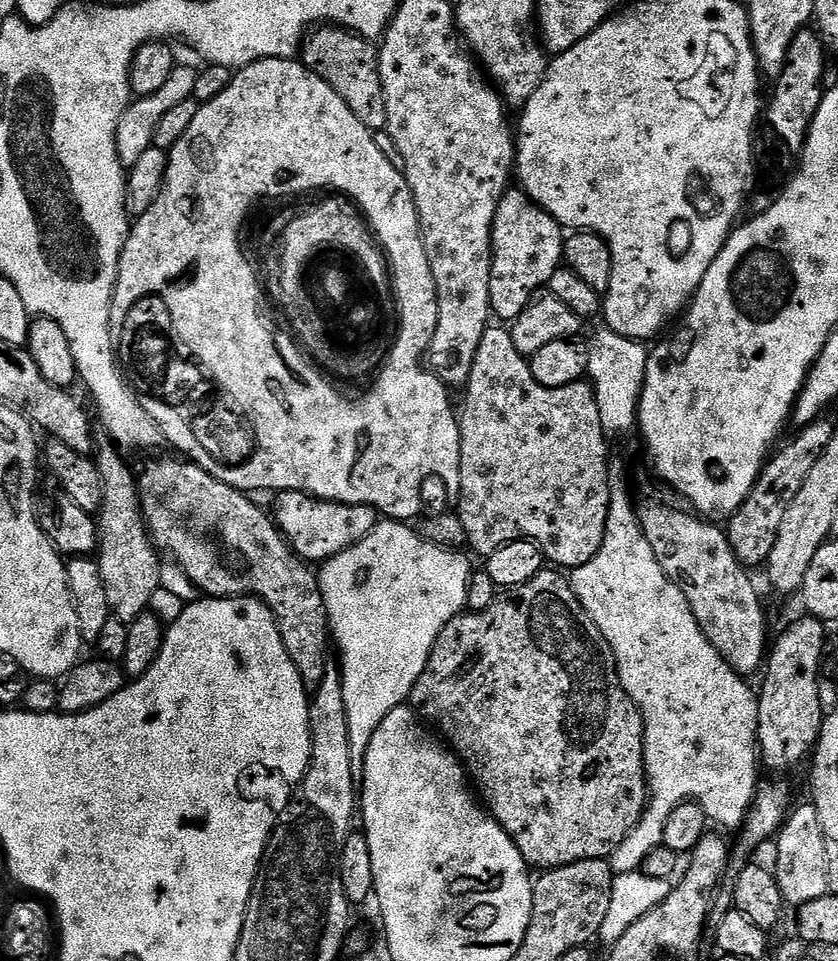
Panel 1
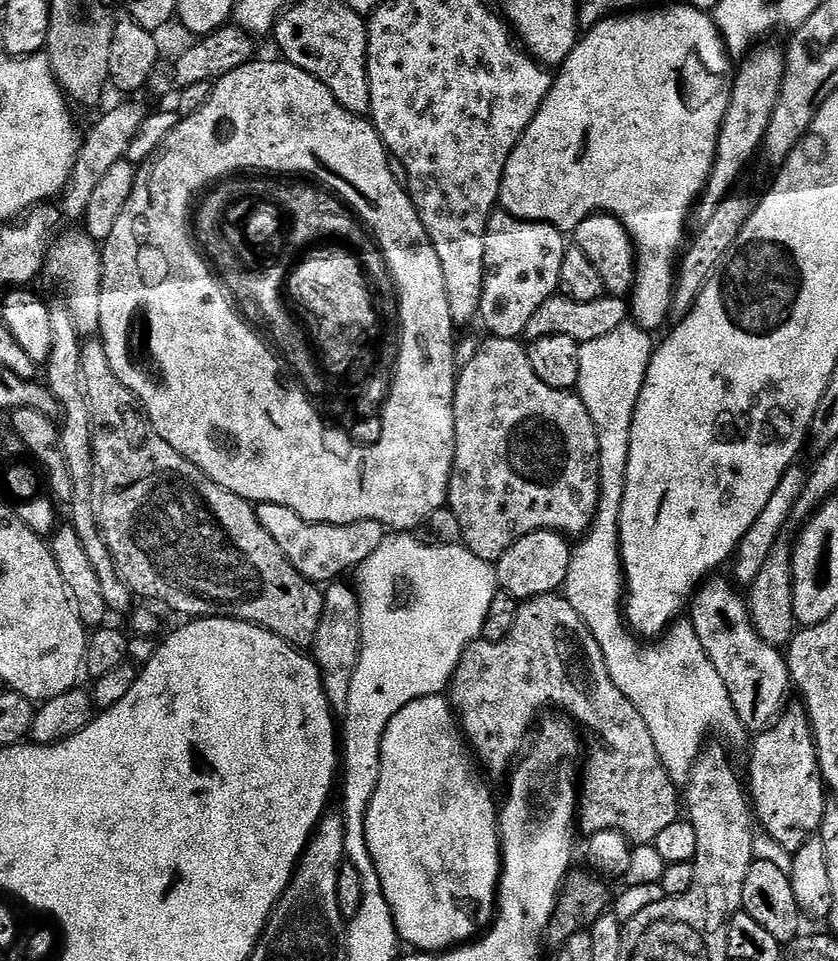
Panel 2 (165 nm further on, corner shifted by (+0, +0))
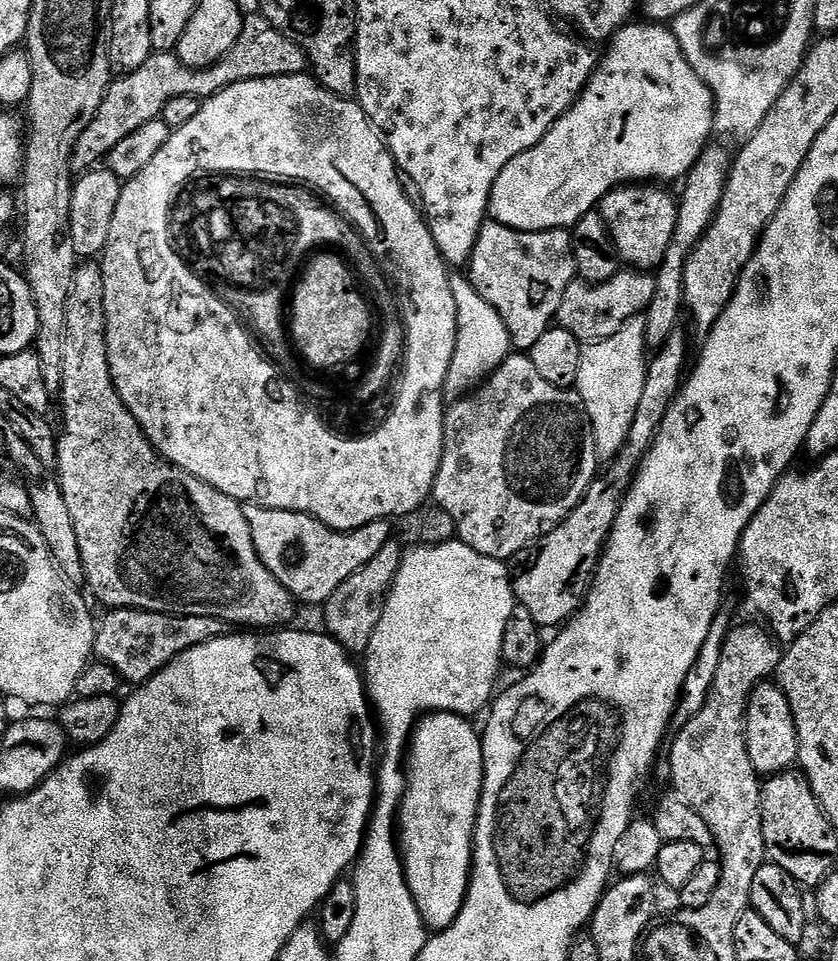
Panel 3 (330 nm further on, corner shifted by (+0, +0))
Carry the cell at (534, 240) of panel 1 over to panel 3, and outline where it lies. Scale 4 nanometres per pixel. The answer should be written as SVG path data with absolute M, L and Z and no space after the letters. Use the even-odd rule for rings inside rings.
M489 219L480 228L478 242L472 251L472 259L466 265L466 275L471 280L474 290L478 290L478 294L482 294L482 298L486 298L486 302L490 302L490 306L494 306L494 310L498 310L498 314L502 318L502 322L512 339L513 349L530 349L534 346L534 342L538 342L538 338L542 338L542 334L546 334L548 328L553 327L558 314L558 306L562 306L562 294L566 294L566 286L570 286L573 280L577 279L576 263L572 253L571 231L562 228L549 228L547 232L520 232L517 228L507 228L504 224L500 224L494 219Z

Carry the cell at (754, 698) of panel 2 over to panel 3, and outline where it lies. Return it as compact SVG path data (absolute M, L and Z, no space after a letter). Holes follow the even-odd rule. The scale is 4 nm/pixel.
M761 682L750 694L744 719L744 736L748 739L746 750L750 754L750 762L761 777L787 772L799 761L800 743L796 737L794 714L779 683Z

